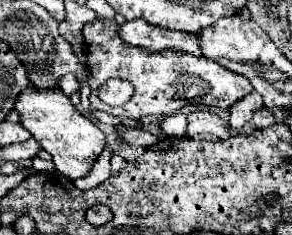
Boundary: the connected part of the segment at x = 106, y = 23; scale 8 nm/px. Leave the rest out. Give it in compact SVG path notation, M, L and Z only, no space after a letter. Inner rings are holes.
M96 19L84 25L88 85L92 89L90 103L94 109L112 115L140 119L152 113L172 115L186 105L216 105L226 109L236 101L240 101L244 95L254 91L254 87L250 85L250 81L246 81L244 75L236 75L234 71L220 67L216 61L210 61L206 57L194 57L188 53L176 53L176 51L152 53L122 41L122 37L118 37L118 29L120 25L116 23L116 19ZM112 77L126 79L134 87L134 95L130 103L126 103L124 107L110 107L102 103L96 95L98 87Z

